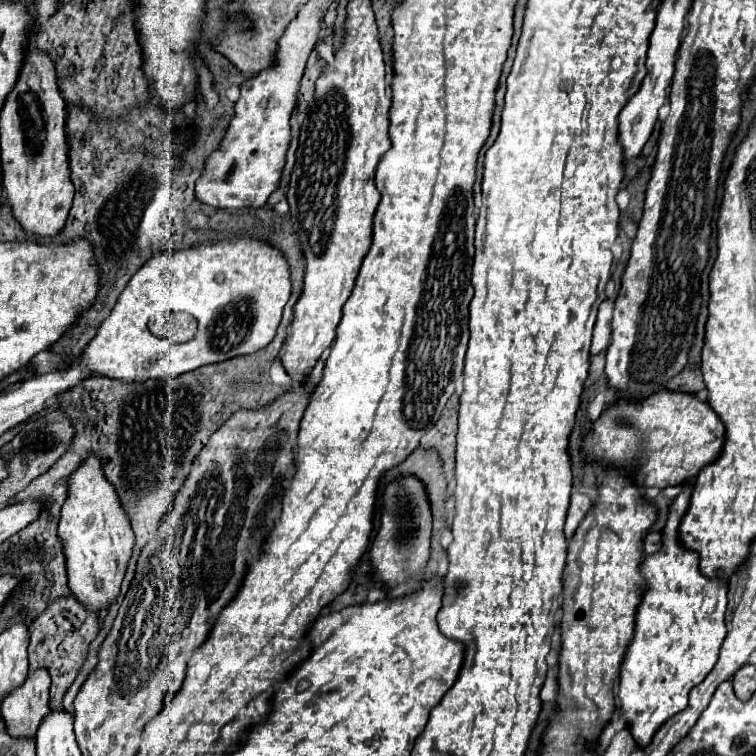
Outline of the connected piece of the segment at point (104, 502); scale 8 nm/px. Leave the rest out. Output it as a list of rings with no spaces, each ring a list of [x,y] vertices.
[[[87,458],[69,480],[69,498],[61,510],[59,538],[63,540],[69,572],[69,590],[83,602],[89,612],[101,612],[109,608],[119,592],[127,572],[129,558],[135,546],[135,534],[129,518],[119,504],[115,488],[103,476],[99,460]]]

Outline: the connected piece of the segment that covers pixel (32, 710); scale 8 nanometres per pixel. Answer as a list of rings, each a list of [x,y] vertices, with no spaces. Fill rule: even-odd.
[[[37,670],[27,676],[21,688],[7,696],[3,702],[3,722],[7,726],[7,734],[15,738],[35,738],[43,716],[51,712],[49,686],[49,674],[45,670]]]

